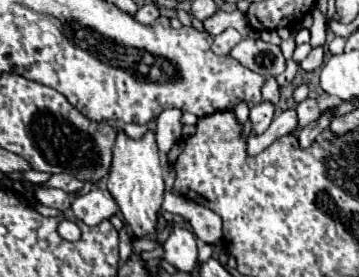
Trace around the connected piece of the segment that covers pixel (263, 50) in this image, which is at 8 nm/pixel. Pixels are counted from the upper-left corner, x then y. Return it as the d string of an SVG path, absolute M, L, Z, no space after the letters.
M244 39L230 51L230 55L262 77L278 77L286 69L280 47L262 39Z

